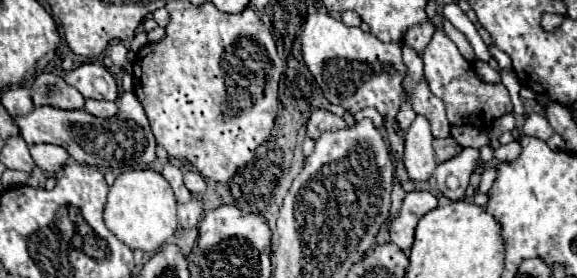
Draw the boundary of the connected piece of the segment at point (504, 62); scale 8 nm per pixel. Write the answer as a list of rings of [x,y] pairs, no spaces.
[[[491,46],[491,48],[489,48],[489,52],[491,52],[491,56],[497,60],[497,64],[499,64],[501,72],[511,72],[511,70],[513,70],[513,66],[511,66],[511,58],[509,58],[503,50],[499,50],[499,48]]]

